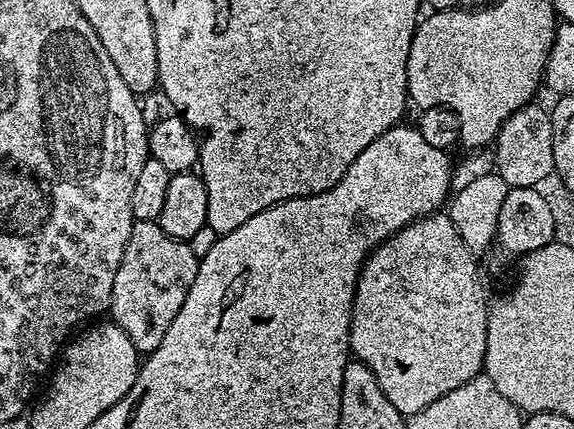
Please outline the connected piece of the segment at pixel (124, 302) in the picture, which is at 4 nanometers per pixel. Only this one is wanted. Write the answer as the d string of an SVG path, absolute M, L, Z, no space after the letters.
M135 221L132 235L128 235L128 247L124 247L124 259L120 259L120 271L116 271L116 283L112 283L112 299L109 316L115 325L120 326L124 335L132 339L139 354L149 355L172 327L172 319L180 315L180 307L184 307L184 299L188 299L188 291L192 291L192 283L196 283L196 271L199 258L192 251L190 242L172 239L160 228L157 221Z

